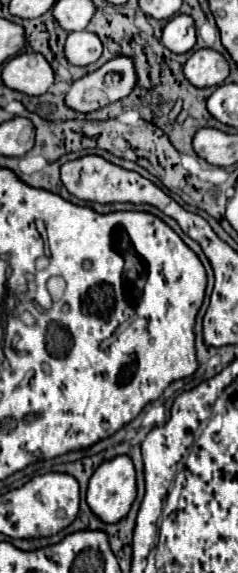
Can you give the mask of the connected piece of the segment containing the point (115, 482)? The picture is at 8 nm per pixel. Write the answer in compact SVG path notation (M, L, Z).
M129 455L103 461L89 479L87 503L105 523L115 523L127 515L137 495L135 469Z

